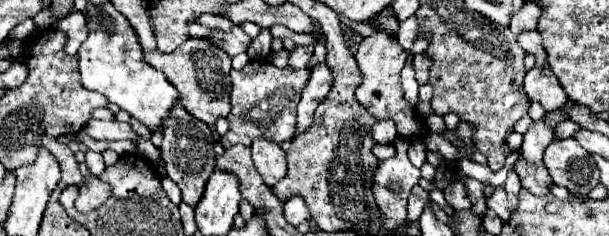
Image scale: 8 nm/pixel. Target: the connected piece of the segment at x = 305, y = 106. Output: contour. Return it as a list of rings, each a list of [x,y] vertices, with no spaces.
[[[318,65],[312,69],[312,75],[302,91],[302,99],[296,107],[296,131],[294,137],[300,135],[302,131],[306,131],[306,127],[310,127],[312,119],[314,119],[314,111],[318,107],[318,103],[326,97],[326,93],[330,91],[332,85],[332,71],[324,65]]]

